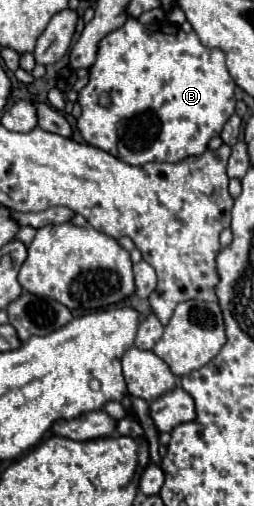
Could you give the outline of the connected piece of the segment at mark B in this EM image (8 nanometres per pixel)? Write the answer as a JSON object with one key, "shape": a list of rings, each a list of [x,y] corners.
{"shape":[[[127,19],[127,23],[119,29],[119,31],[113,31],[111,35],[107,35],[101,43],[99,43],[99,55],[97,55],[97,61],[95,65],[91,67],[91,79],[89,83],[79,91],[79,105],[83,109],[81,117],[77,119],[77,127],[79,127],[79,133],[83,135],[83,139],[93,145],[93,147],[99,147],[115,157],[119,157],[121,161],[129,163],[129,165],[145,165],[149,161],[165,161],[165,163],[179,163],[187,157],[193,157],[193,155],[201,155],[205,149],[207,149],[207,143],[211,137],[219,135],[225,121],[235,113],[235,81],[231,79],[227,67],[225,67],[225,55],[223,51],[219,49],[209,49],[209,47],[203,47],[199,37],[191,31],[191,33],[185,33],[181,31],[177,25],[163,25],[159,23],[159,27],[153,27],[153,25],[141,25],[137,19]]]}

